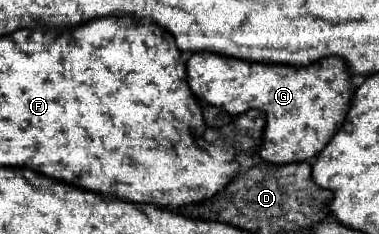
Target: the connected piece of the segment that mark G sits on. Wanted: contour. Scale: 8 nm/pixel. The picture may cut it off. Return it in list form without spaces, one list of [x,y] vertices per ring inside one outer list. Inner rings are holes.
[[[195,53],[187,61],[187,83],[197,99],[221,107],[229,115],[241,115],[249,109],[263,111],[267,123],[259,153],[265,161],[279,165],[315,157],[343,123],[353,93],[347,67],[337,57],[327,57],[307,67],[289,67],[253,65],[251,61],[217,57],[213,53]]]

